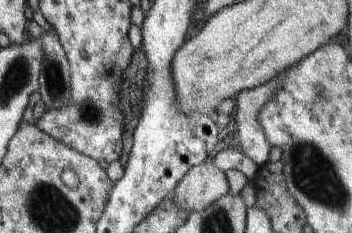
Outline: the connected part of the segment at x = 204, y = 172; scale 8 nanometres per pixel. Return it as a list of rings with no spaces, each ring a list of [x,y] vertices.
[[[211,161],[196,165],[175,187],[173,203],[185,211],[203,211],[214,201],[225,197],[229,192],[229,183],[225,173],[215,169]]]

